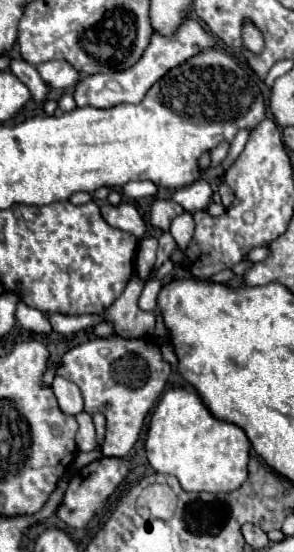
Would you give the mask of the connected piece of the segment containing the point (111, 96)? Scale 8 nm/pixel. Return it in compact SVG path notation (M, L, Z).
M187 19L173 37L153 35L147 51L143 53L143 57L139 59L139 63L135 63L131 69L117 71L117 73L97 73L97 75L89 75L89 77L81 79L77 83L77 87L75 87L77 107L109 109L109 107L115 107L119 103L141 103L143 97L145 97L145 93L151 89L151 85L155 81L159 81L169 69L173 69L179 63L191 59L201 49L213 47L213 45L215 45L215 41L209 35L209 31L203 29L203 25L199 25L193 19Z

